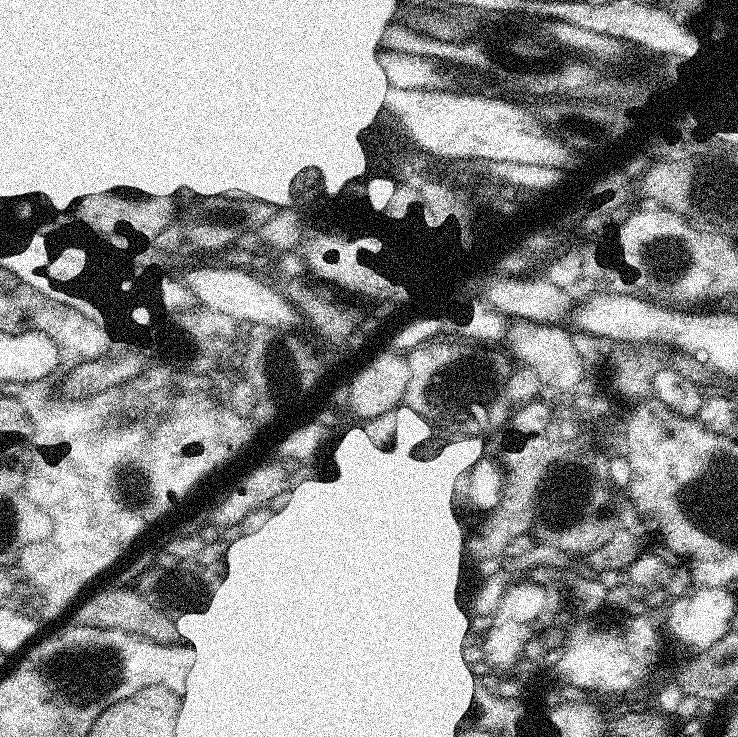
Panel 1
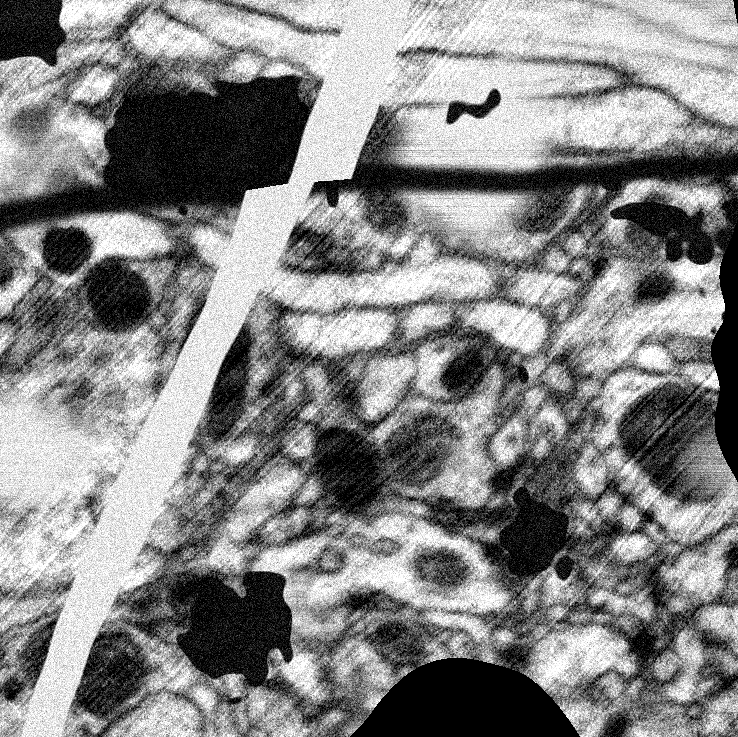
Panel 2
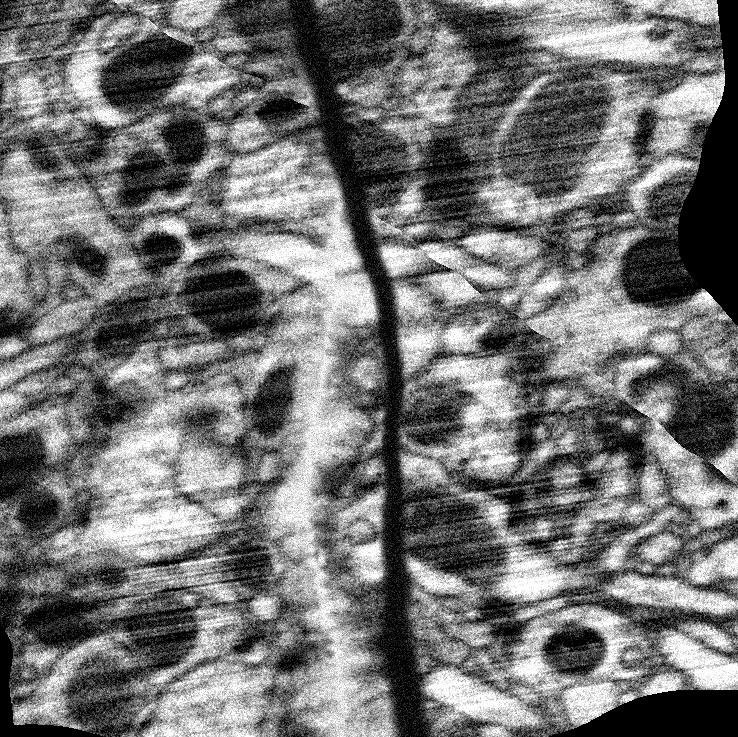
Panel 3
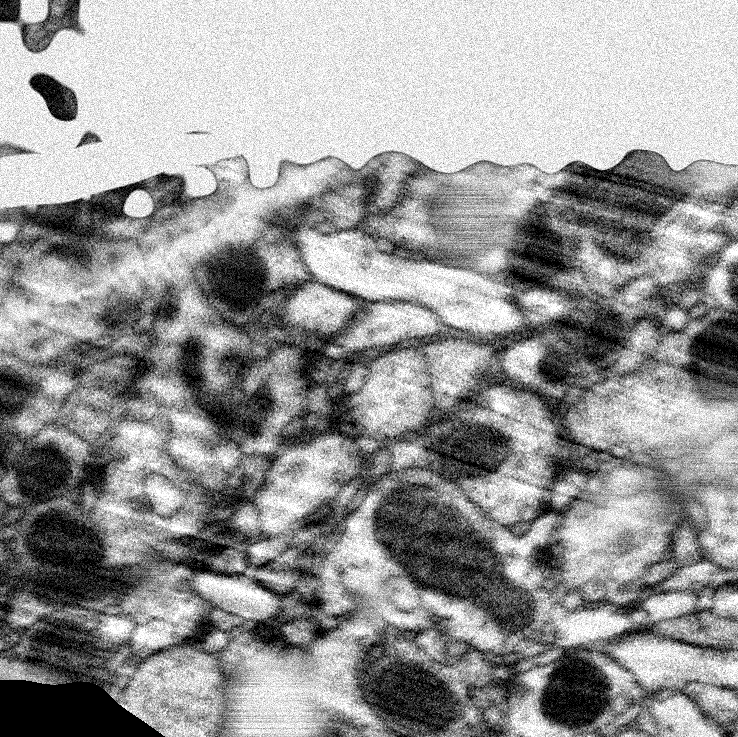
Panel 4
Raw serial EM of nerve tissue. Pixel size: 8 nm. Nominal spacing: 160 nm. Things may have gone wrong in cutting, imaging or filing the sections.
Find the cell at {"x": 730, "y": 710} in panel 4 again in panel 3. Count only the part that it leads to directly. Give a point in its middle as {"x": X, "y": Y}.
{"x": 711, "y": 635}

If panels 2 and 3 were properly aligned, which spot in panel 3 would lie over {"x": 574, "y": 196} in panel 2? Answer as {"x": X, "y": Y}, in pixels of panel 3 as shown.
{"x": 588, "y": 174}

